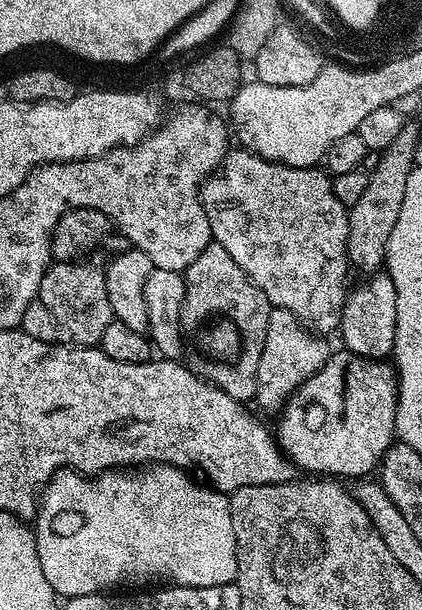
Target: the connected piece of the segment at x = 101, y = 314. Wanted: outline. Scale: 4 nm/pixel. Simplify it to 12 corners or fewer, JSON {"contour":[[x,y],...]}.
{"contour":[[56,261],[38,302],[61,336],[94,347],[114,318],[105,264]]}

